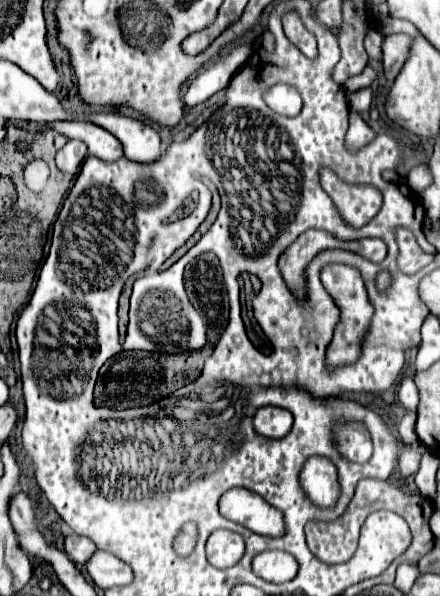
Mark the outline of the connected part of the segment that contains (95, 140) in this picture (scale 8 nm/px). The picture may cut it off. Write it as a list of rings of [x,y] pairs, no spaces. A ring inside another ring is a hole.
[[[19,121],[21,129],[31,129],[33,133],[43,133],[47,129],[53,129],[67,139],[79,139],[87,145],[89,155],[99,157],[103,161],[117,161],[121,157],[121,143],[117,137],[113,137],[103,127],[91,123],[91,121],[51,121],[51,123],[31,123],[31,121]]]

